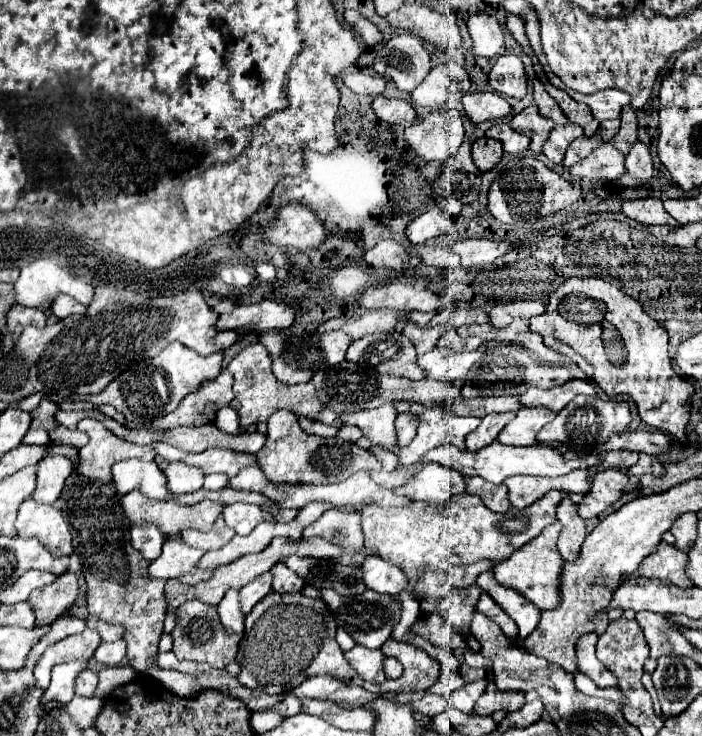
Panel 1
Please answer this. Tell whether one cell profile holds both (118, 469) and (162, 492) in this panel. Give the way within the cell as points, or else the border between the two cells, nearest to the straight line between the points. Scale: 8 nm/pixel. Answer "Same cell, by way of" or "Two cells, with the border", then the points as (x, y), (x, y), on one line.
Same cell, by way of (151, 480)

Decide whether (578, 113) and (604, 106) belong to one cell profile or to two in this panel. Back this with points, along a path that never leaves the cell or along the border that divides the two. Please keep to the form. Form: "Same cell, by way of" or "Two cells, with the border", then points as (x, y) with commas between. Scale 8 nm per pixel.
Two cells, with the border (576, 100), (581, 104), (586, 104), (587, 107), (591, 109), (591, 115), (593, 115), (594, 118), (596, 120), (599, 120), (600, 122)

